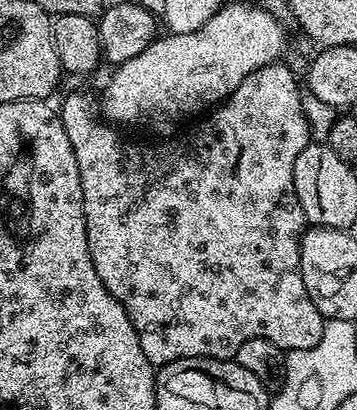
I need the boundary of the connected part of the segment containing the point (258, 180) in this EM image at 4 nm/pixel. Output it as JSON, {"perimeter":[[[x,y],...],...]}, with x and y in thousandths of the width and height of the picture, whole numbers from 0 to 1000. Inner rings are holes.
{"perimeter":[[[773,149],[697,178],[658,224],[611,254],[577,283],[580,293],[560,305],[557,320],[535,320],[504,339],[479,339],[471,349],[445,349],[420,359],[412,349],[364,349],[331,329],[308,298],[283,288],[280,273],[255,254],[255,241],[227,224],[210,222],[171,259],[176,312],[193,334],[193,354],[204,354],[204,373],[216,383],[216,412],[227,422],[227,471],[238,500],[238,549],[249,578],[249,627],[261,627],[261,656],[272,656],[272,676],[283,676],[283,695],[317,715],[317,724],[350,754],[361,783],[373,783],[373,802],[389,807],[395,851],[406,851],[406,871],[417,871],[423,893],[443,900],[499,876],[644,876],[655,878],[664,851],[700,827],[765,832],[796,859],[832,851],[877,851],[888,832],[899,832],[905,790],[902,763],[877,744],[866,715],[854,705],[854,685],[843,676],[843,627],[838,595],[854,561],[854,537],[843,490],[832,490],[832,471],[821,451],[821,402],[860,351],[874,346],[871,310],[860,302],[860,271],[849,263],[843,202],[793,156]]]}

